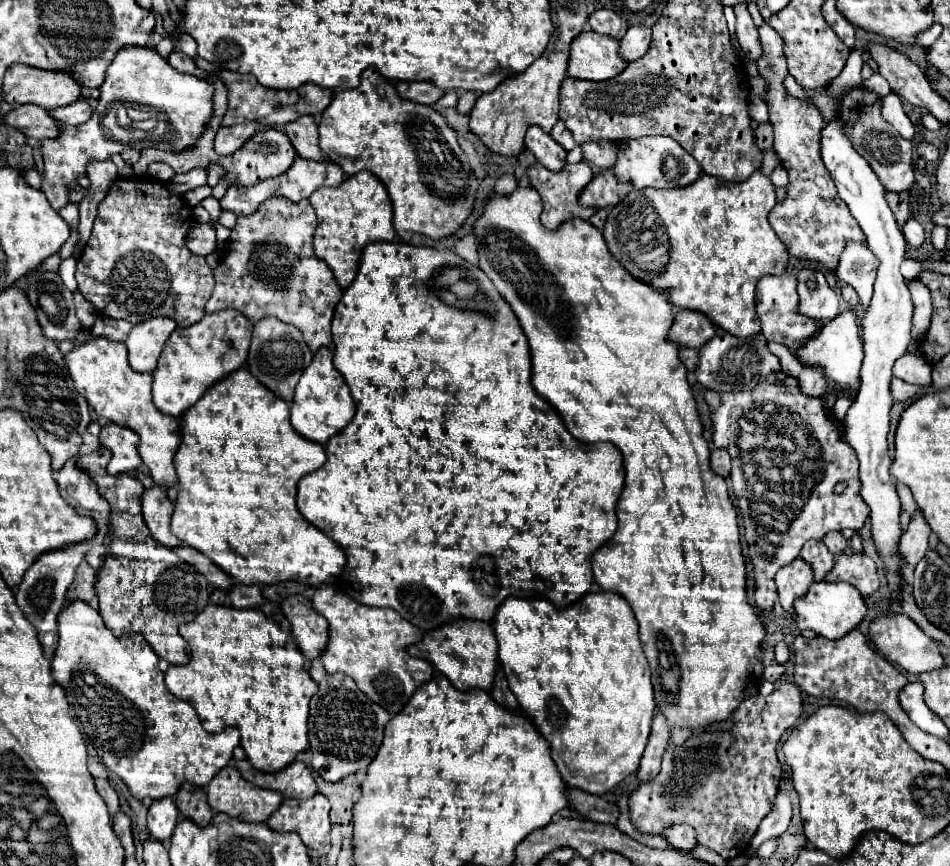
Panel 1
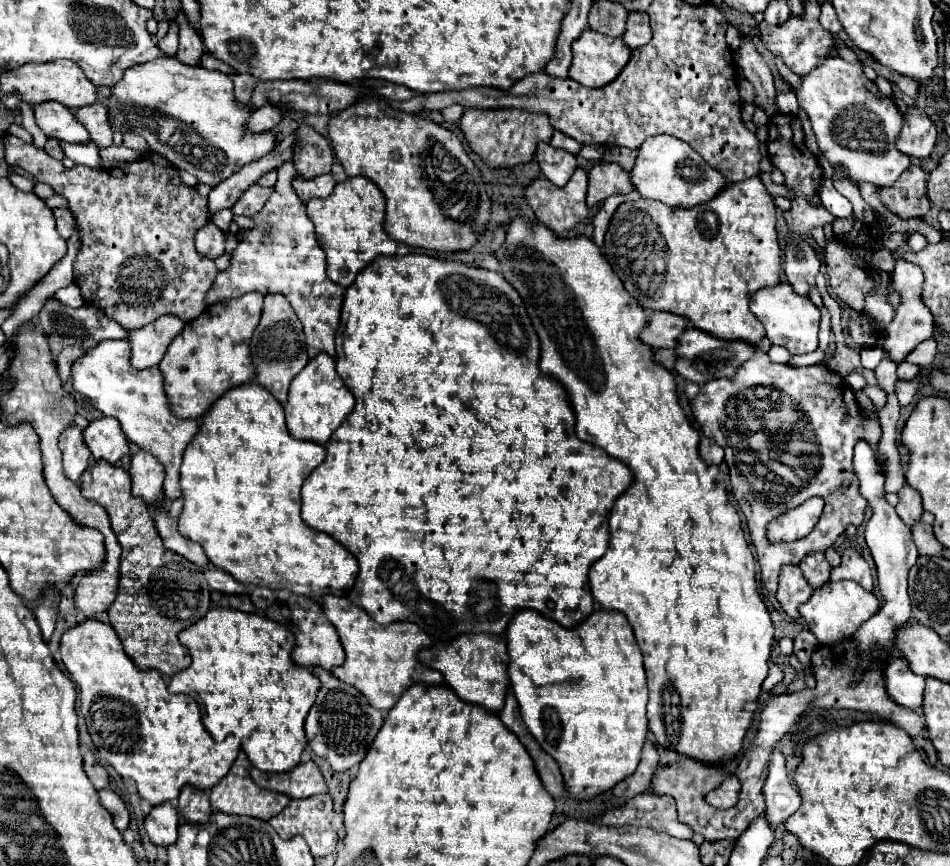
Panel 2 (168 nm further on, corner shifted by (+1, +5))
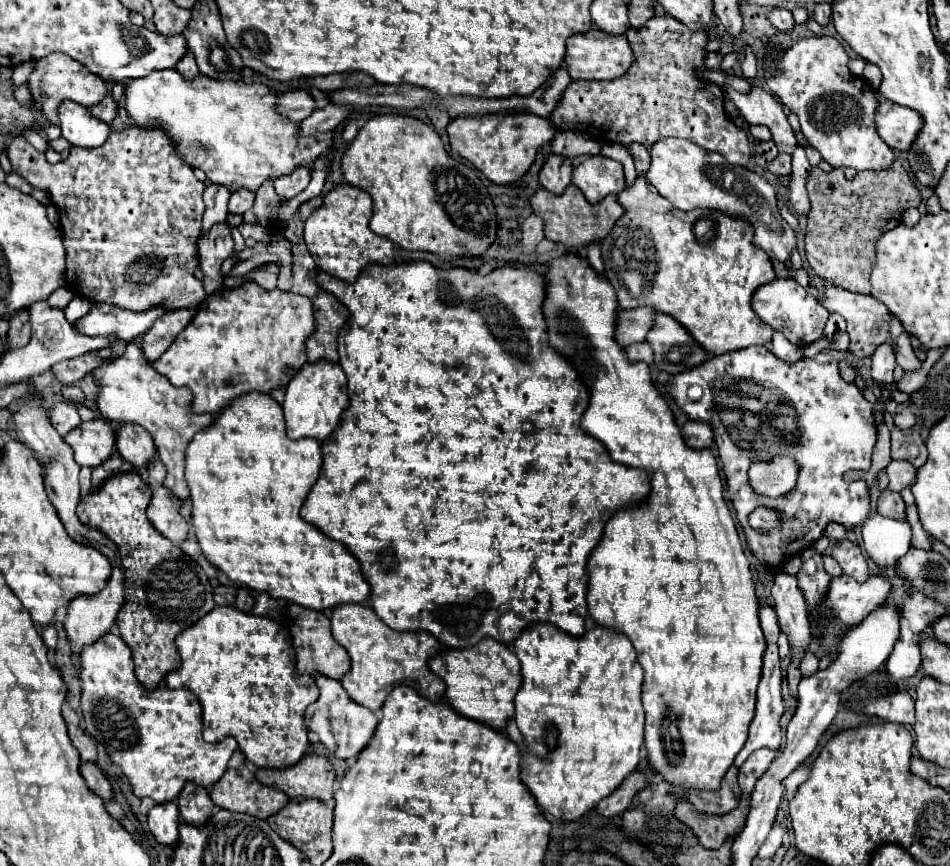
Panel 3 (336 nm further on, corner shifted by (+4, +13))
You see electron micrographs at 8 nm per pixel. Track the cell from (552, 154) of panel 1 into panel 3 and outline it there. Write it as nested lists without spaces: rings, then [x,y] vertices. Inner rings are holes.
[[[549,154],[547,162],[543,164],[543,170],[539,174],[539,182],[545,190],[559,196],[571,184],[571,174],[573,174],[573,166],[567,158],[557,156],[557,154]]]

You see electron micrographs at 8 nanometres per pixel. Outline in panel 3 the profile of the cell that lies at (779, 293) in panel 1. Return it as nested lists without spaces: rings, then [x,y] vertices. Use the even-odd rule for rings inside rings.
[[[775,278],[759,286],[753,294],[753,310],[765,324],[781,332],[791,344],[799,348],[805,348],[811,342],[819,340],[829,318],[829,312],[821,306],[821,302],[815,296],[811,296],[803,286],[799,286],[793,278]]]

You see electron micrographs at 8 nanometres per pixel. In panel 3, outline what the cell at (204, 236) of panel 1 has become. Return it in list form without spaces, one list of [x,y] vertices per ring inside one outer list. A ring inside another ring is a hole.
[[[227,224],[213,226],[199,242],[199,268],[203,272],[203,286],[207,294],[223,288],[221,264],[233,254],[233,236]]]

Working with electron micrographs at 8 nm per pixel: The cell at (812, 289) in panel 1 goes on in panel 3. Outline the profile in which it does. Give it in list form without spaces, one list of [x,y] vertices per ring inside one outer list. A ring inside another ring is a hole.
[[[665,138],[651,146],[651,168],[647,180],[679,210],[709,208],[721,210],[731,218],[745,218],[753,226],[753,244],[767,252],[769,258],[785,262],[795,248],[795,232],[781,218],[775,188],[757,172],[729,164],[721,154],[709,152],[689,140]]]

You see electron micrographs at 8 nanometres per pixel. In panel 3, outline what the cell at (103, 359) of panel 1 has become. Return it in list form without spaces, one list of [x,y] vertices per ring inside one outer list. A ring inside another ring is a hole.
[[[127,344],[127,350],[121,358],[113,362],[105,362],[101,368],[93,372],[93,380],[99,388],[97,394],[97,408],[99,412],[111,422],[135,422],[143,426],[155,442],[157,454],[167,468],[167,478],[163,482],[177,498],[187,500],[189,488],[185,482],[185,450],[193,436],[211,426],[215,416],[213,414],[195,414],[191,410],[193,392],[189,388],[175,388],[153,370],[153,366],[145,360],[143,352],[135,344]]]

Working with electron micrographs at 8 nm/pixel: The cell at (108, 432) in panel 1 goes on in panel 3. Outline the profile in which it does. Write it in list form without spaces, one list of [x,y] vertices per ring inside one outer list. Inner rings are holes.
[[[97,418],[91,422],[81,422],[65,436],[65,442],[73,448],[75,462],[79,466],[95,468],[113,452],[115,432],[105,420]]]

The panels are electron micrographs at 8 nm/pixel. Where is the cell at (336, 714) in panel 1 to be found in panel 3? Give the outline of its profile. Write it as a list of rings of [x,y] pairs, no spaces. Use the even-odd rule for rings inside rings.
[[[315,674],[315,682],[317,682],[317,688],[319,688],[319,700],[317,702],[329,702],[329,724],[331,724],[331,732],[337,740],[337,748],[335,748],[335,758],[339,760],[347,760],[347,758],[355,758],[367,744],[369,740],[373,738],[375,734],[375,728],[379,724],[379,718],[375,712],[355,704],[347,692],[343,690],[341,682],[339,680],[331,680],[331,678],[325,678],[323,674]]]

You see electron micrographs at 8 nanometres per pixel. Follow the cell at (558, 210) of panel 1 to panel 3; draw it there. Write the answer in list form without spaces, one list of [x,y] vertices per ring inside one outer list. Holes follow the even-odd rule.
[[[569,186],[567,192],[563,192],[561,196],[549,194],[547,190],[541,188],[531,198],[531,208],[545,222],[545,238],[563,244],[571,252],[577,252],[577,248],[589,246],[593,242],[599,244],[603,238],[607,238],[607,234],[611,232],[611,226],[617,222],[617,218],[621,218],[625,214],[625,208],[619,204],[617,196],[607,196],[605,206],[593,206],[585,200],[581,190],[575,186]]]

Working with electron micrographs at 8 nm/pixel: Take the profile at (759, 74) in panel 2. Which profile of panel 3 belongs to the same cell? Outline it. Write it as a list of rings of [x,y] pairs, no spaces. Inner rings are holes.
[[[723,86],[723,90],[725,90],[725,98],[737,106],[739,116],[747,124],[751,126],[765,124],[771,130],[771,138],[777,144],[779,152],[793,154],[793,150],[797,148],[797,138],[791,132],[783,106],[771,92],[765,92],[761,88],[751,88],[749,94],[739,94],[729,86]]]

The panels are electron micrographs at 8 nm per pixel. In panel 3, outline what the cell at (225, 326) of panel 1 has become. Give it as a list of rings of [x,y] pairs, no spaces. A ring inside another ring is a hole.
[[[247,282],[237,290],[225,288],[209,294],[193,322],[151,366],[173,386],[185,386],[195,394],[193,412],[219,414],[243,394],[269,394],[275,388],[285,388],[307,362],[305,340],[313,330],[313,304],[307,296],[281,290],[265,292]]]

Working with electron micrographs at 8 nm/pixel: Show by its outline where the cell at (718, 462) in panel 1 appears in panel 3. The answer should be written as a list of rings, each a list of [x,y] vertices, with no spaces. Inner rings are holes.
[[[689,420],[683,424],[681,434],[687,442],[687,446],[701,450],[701,448],[709,448],[713,444],[713,430],[709,426],[709,422],[697,422],[697,420]]]

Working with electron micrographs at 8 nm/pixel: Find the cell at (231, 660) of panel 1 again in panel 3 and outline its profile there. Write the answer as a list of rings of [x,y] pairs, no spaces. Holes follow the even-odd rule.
[[[217,606],[201,618],[197,626],[179,634],[175,644],[181,656],[181,668],[171,672],[165,682],[169,688],[187,688],[197,694],[203,708],[203,738],[207,742],[219,742],[225,736],[233,736],[245,758],[257,768],[281,770],[303,758],[309,748],[303,714],[305,708],[317,700],[319,690],[311,676],[297,674],[291,634],[287,640],[287,632],[283,632],[271,618],[245,614],[233,606]]]

